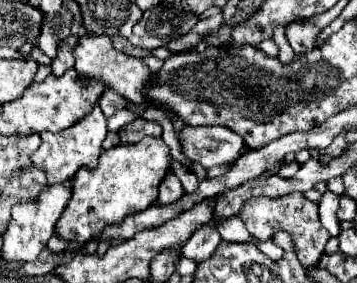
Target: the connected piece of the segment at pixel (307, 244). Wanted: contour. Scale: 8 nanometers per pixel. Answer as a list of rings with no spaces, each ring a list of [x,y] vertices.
[[[293,191],[293,193],[283,195],[283,197],[255,197],[255,199],[249,199],[247,205],[241,207],[237,217],[245,223],[247,231],[257,239],[271,239],[273,233],[279,231],[279,229],[289,231],[291,237],[295,239],[295,251],[297,251],[297,257],[299,257],[303,267],[311,267],[313,263],[319,261],[319,257],[323,255],[323,249],[325,249],[325,243],[331,237],[327,233],[327,229],[321,225],[319,203],[309,201],[299,191]]]

